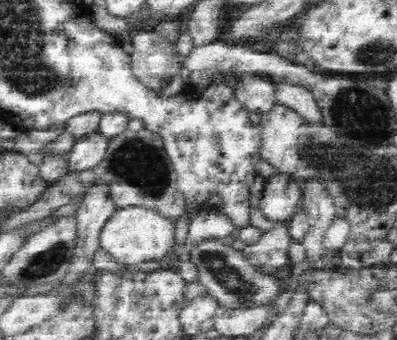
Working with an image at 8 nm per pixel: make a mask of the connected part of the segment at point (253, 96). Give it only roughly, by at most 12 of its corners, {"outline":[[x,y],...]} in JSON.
{"outline":[[249,74],[236,94],[251,113],[264,116],[278,103],[276,83]]}

